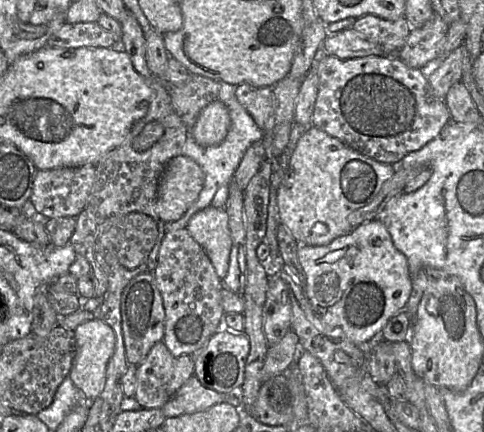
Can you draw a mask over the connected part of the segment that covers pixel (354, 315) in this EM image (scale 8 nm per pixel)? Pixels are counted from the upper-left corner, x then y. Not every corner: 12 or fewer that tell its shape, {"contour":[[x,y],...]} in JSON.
{"contour":[[381,218],[301,245],[305,294],[356,345],[412,293]]}

